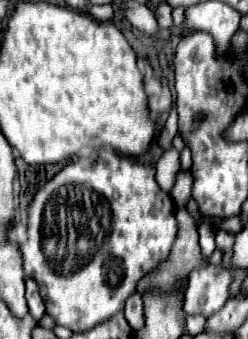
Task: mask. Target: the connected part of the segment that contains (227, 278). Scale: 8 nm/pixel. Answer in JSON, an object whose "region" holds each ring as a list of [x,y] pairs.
{"region":[[[205,265],[195,267],[189,273],[189,285],[185,291],[185,305],[183,305],[185,313],[187,315],[201,313],[209,317],[215,311],[219,311],[229,297],[227,293],[229,283],[231,283],[231,275],[223,267],[219,269]]]}

